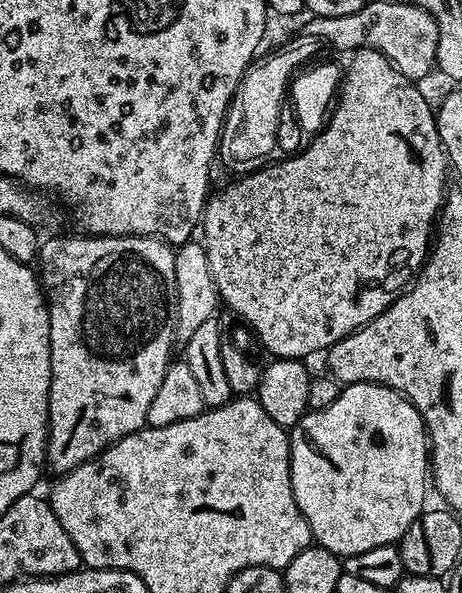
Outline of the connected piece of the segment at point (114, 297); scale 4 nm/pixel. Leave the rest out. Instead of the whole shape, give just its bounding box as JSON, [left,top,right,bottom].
[38,233,176,476]

